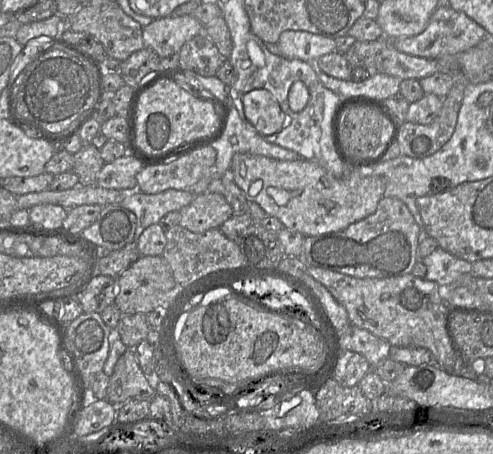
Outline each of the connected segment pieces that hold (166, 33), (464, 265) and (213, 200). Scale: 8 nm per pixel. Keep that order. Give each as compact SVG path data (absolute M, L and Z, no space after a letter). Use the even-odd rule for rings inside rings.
M191 14L154 19L143 27L142 36L147 49L160 58L179 53L185 42L202 33L204 26Z
M438 247L420 260L426 266L426 280L435 282L441 288L451 288L458 278L470 274L472 263L459 259Z
M206 191L180 210L180 225L192 232L219 228L234 215L231 205L220 192Z

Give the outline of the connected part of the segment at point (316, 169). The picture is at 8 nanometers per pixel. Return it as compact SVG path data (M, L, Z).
M235 153L233 155L231 177L242 190L247 201L256 202L267 215L279 219L285 228L296 230L305 236L318 236L341 231L352 223L373 214L383 197L386 185L385 178L369 174L367 170L347 168L346 174L337 178L318 163L307 159L277 160L245 153Z

